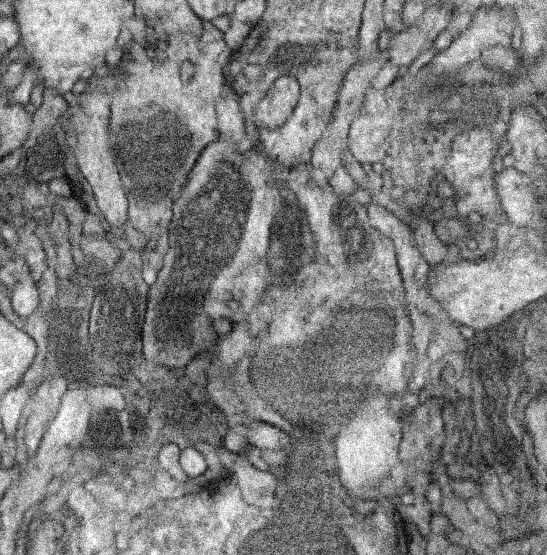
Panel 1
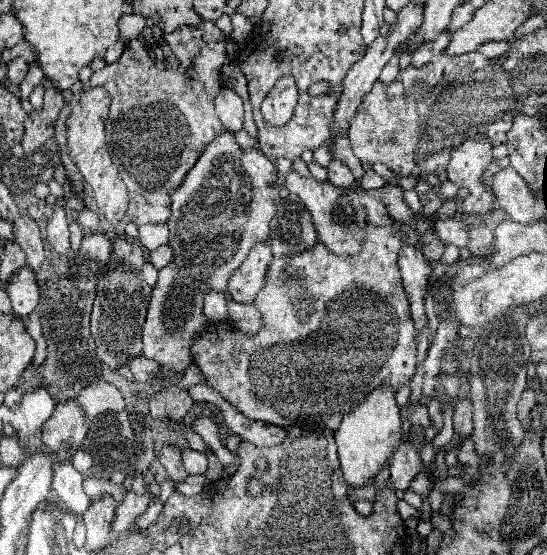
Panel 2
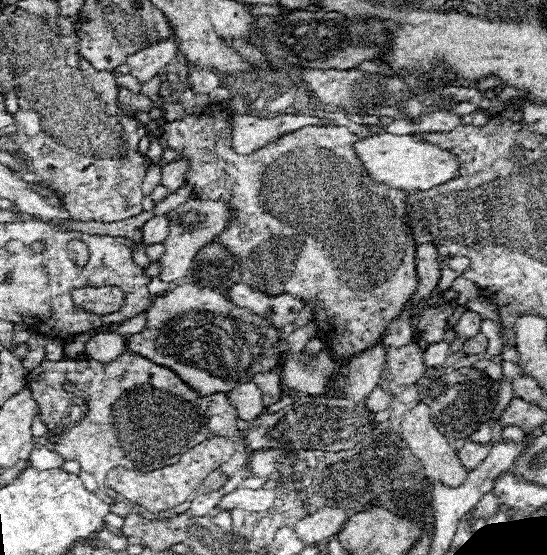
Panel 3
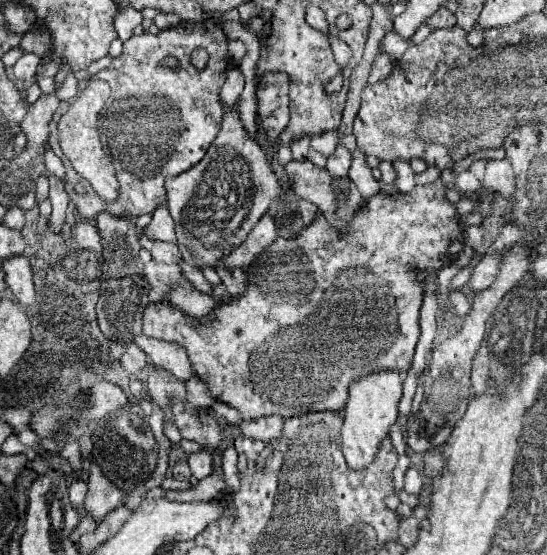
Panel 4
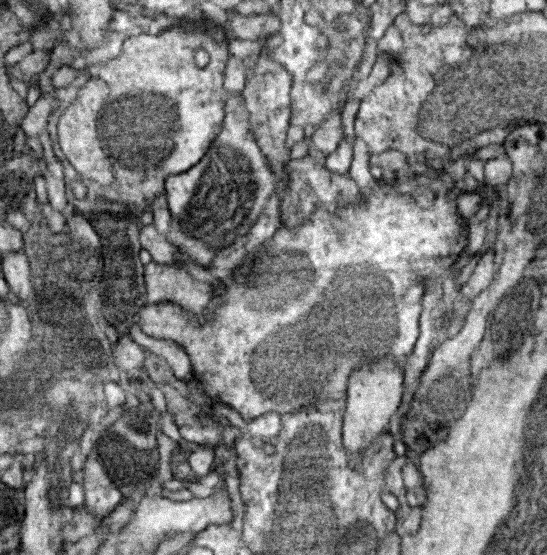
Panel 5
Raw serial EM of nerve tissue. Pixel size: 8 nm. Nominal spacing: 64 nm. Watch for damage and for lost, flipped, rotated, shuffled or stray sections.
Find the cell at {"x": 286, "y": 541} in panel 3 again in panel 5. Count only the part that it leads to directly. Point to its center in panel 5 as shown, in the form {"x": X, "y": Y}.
{"x": 0, "y": 234}

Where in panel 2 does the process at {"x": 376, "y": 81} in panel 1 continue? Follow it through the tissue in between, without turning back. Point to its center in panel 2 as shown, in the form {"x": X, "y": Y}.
{"x": 388, "y": 75}

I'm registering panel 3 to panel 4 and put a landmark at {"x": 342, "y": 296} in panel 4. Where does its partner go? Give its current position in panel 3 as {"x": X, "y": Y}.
{"x": 282, "y": 207}

